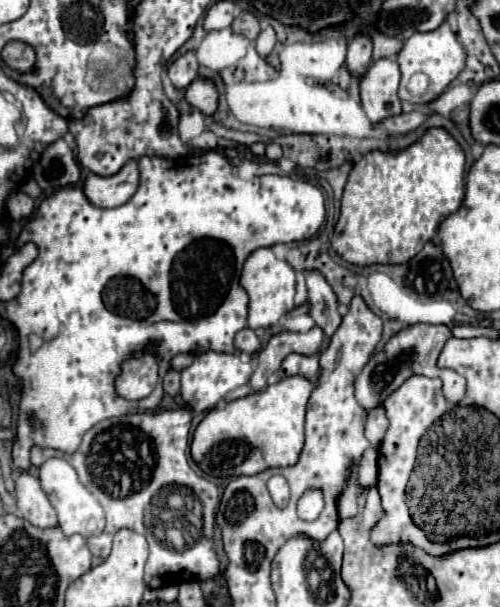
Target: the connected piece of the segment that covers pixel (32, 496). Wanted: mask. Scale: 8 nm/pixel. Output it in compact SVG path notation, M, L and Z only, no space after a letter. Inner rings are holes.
M20 472L16 478L16 506L20 514L38 528L56 526L56 512L36 476Z

